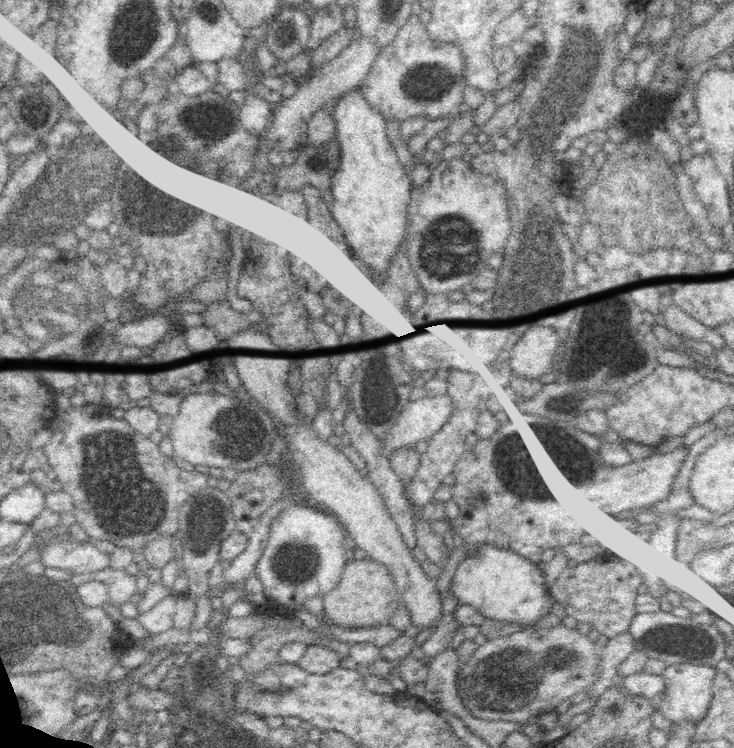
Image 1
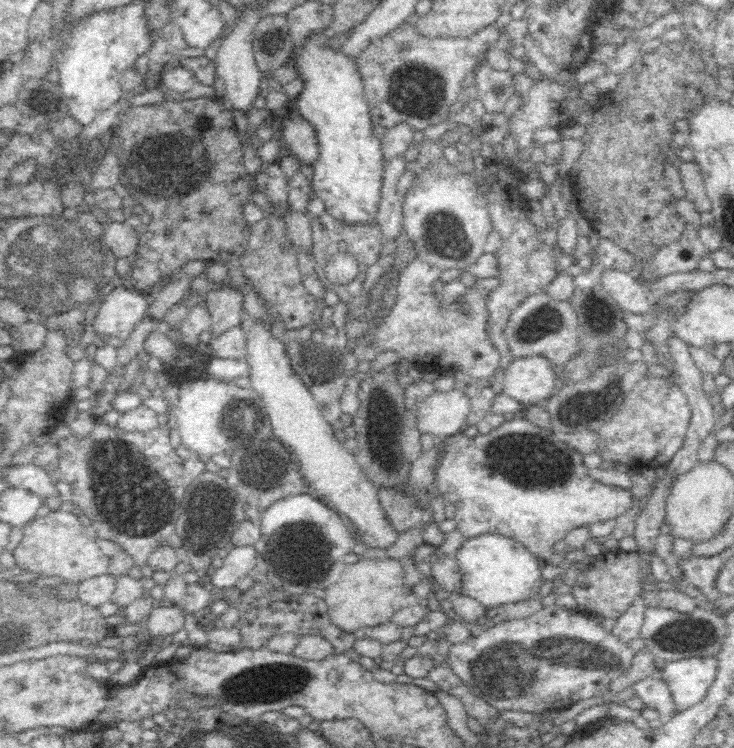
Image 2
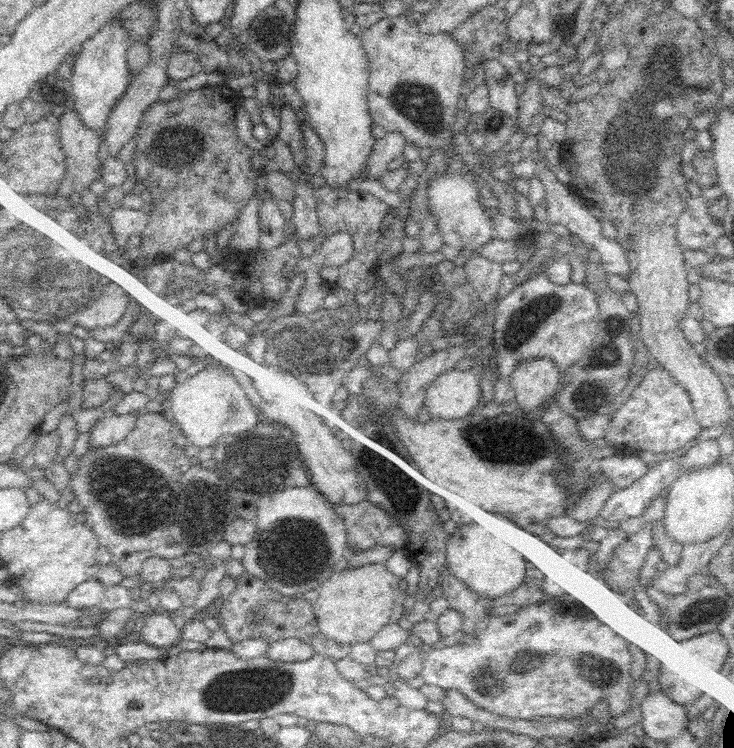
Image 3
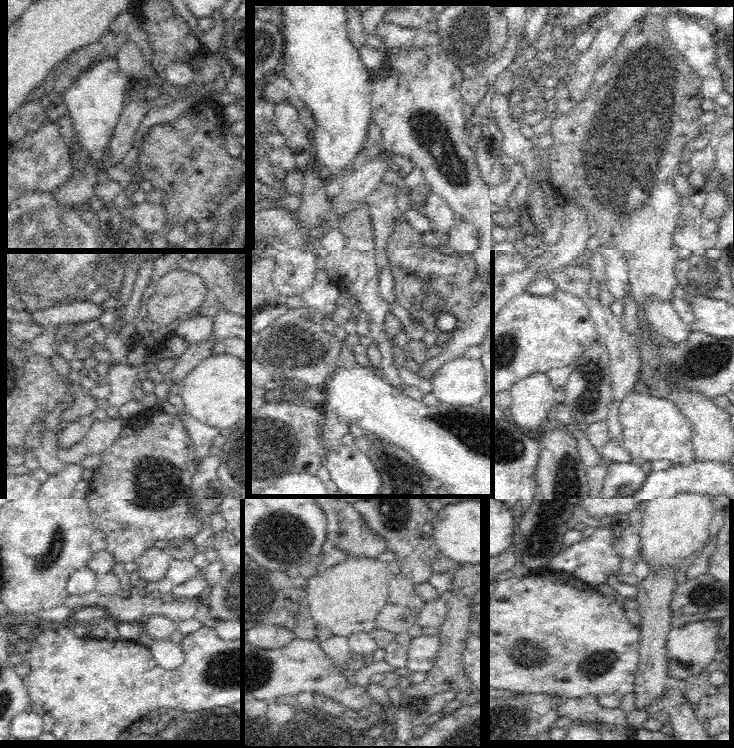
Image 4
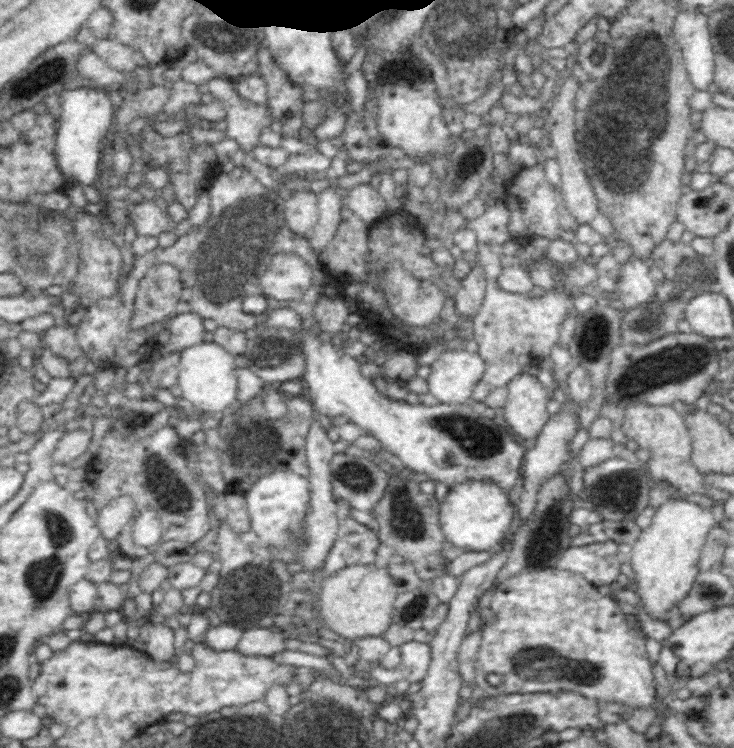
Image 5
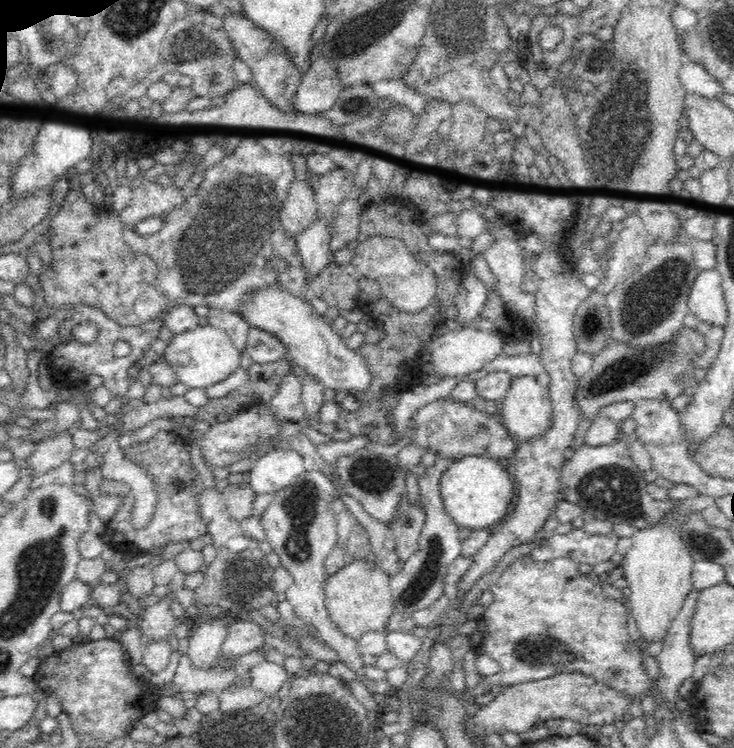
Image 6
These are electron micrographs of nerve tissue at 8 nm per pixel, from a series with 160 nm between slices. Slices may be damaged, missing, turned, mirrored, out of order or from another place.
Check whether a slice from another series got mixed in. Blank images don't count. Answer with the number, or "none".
none

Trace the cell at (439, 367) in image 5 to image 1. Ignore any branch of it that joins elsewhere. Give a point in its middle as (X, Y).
(422, 420)

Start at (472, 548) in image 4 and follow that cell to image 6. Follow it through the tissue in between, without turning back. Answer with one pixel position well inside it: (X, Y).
(475, 492)

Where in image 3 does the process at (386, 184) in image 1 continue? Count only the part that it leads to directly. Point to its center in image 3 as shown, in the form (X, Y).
(333, 79)

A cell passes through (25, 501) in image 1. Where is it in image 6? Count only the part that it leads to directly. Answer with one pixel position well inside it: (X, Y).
(0, 478)

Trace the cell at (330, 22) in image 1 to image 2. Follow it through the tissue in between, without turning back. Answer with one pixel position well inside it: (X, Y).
(312, 18)

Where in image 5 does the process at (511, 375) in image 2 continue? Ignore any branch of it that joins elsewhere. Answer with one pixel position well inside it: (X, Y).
(526, 410)

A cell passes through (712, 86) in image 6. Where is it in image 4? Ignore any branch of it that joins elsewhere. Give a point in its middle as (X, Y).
(693, 38)

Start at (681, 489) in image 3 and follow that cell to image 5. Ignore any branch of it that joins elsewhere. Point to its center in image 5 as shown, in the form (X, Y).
(665, 557)

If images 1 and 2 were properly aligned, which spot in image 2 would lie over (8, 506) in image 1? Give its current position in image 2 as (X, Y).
(15, 509)

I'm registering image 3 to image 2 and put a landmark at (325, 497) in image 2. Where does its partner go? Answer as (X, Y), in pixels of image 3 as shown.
(324, 499)

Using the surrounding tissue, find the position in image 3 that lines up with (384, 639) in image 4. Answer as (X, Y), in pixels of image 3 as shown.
(387, 653)

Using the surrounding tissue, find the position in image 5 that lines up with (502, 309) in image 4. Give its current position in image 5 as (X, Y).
(497, 309)

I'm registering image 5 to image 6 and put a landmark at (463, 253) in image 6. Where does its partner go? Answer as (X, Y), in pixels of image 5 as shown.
(462, 271)

